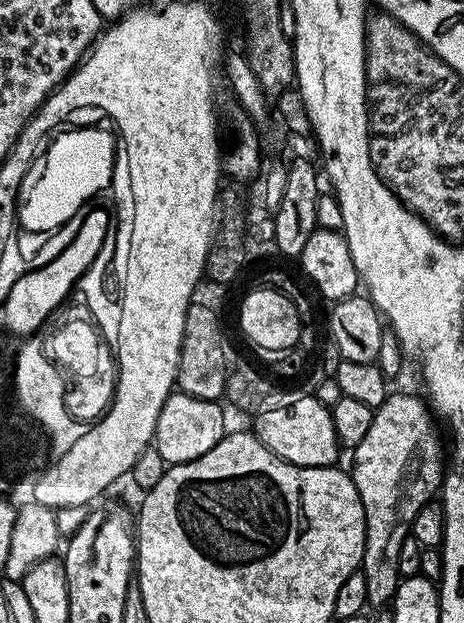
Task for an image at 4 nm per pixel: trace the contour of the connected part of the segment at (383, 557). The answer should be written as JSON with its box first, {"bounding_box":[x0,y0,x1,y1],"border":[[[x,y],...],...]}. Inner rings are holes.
{"bounding_box":[351,392,446,607],"border":[[[393,392],[389,395],[374,410],[374,423],[370,423],[370,431],[351,454],[352,481],[358,487],[364,512],[364,558],[360,561],[360,569],[366,579],[368,605],[372,607],[391,606],[392,600],[396,598],[396,589],[402,580],[398,571],[398,554],[402,543],[412,532],[414,515],[418,515],[424,504],[441,492],[444,484],[446,445],[440,442],[440,433],[436,430],[437,418],[421,398],[420,401],[408,393]]]}

